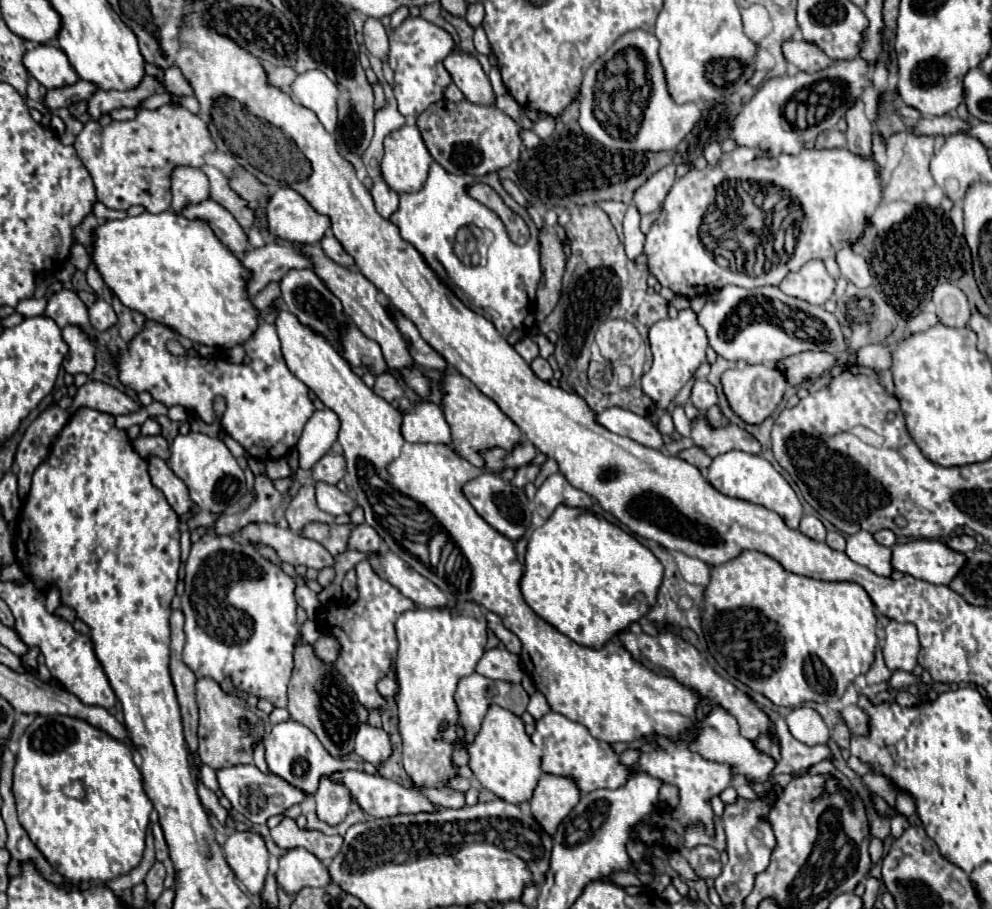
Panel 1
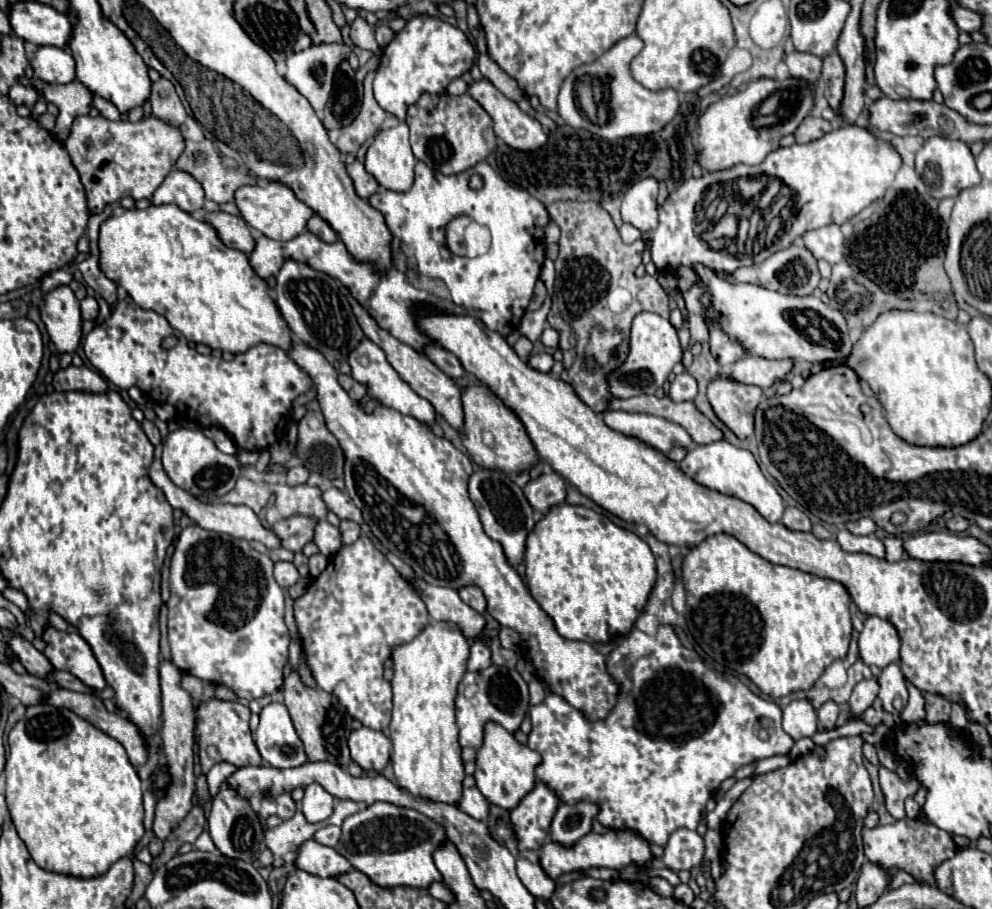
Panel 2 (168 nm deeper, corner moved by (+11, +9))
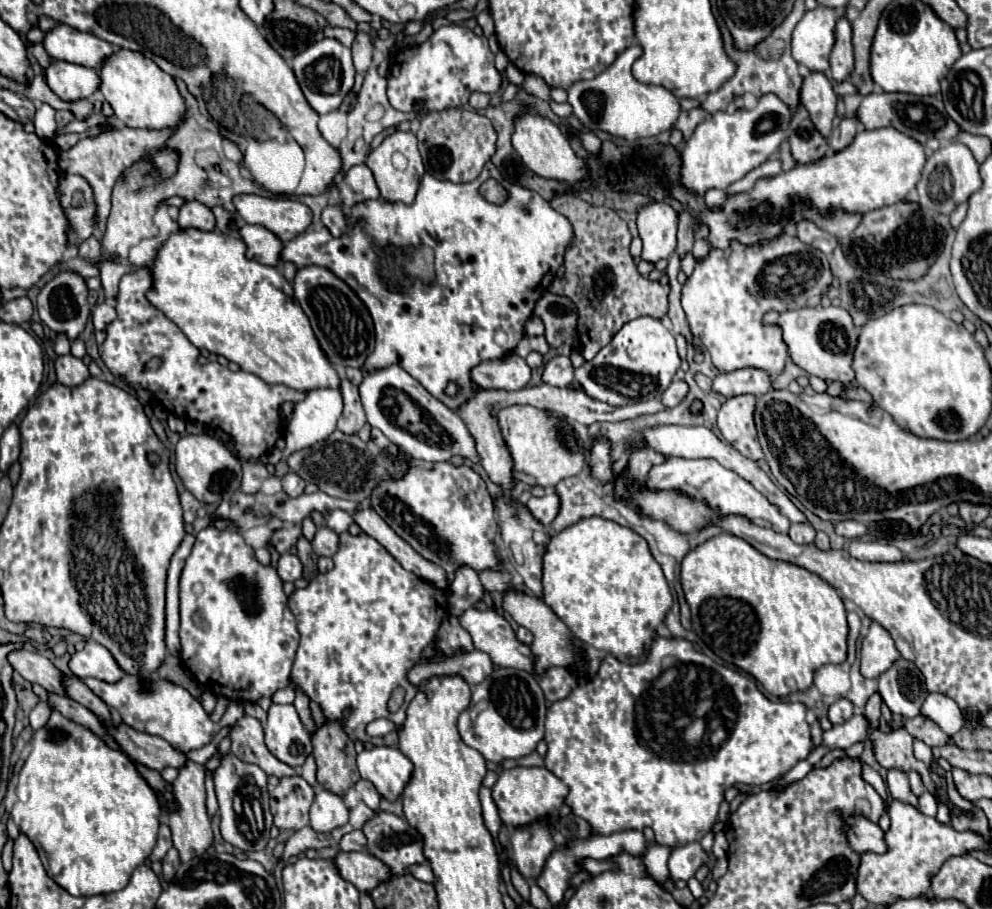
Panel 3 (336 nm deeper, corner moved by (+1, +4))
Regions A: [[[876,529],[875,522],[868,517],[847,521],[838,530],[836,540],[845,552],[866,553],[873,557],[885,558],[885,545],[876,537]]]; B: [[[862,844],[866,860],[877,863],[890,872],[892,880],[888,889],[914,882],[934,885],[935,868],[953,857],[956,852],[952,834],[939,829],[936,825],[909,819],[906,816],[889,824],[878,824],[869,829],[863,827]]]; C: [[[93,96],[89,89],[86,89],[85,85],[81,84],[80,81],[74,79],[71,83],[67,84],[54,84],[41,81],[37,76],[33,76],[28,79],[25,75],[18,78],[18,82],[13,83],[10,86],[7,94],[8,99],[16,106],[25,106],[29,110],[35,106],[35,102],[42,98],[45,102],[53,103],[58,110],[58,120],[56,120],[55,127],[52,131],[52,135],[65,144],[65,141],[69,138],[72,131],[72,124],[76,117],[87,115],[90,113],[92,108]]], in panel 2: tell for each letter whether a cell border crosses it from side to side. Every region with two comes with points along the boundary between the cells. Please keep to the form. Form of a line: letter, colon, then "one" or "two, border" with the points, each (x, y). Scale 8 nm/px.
A: two, border (843, 528), (857, 535), (874, 534)
B: two, border (890, 872), (895, 869), (905, 870), (916, 881)
C: two, border (17, 83), (34, 88), (40, 97)

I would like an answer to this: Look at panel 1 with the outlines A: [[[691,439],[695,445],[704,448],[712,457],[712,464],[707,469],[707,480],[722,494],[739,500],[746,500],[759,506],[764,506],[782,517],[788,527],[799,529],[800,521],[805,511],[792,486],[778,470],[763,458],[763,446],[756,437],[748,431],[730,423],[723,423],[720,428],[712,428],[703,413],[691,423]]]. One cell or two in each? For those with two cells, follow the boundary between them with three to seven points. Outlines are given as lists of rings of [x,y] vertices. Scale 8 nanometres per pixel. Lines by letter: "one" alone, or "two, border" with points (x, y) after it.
A: two, border (762, 455), (740, 449), (732, 449), (717, 455), (713, 459)

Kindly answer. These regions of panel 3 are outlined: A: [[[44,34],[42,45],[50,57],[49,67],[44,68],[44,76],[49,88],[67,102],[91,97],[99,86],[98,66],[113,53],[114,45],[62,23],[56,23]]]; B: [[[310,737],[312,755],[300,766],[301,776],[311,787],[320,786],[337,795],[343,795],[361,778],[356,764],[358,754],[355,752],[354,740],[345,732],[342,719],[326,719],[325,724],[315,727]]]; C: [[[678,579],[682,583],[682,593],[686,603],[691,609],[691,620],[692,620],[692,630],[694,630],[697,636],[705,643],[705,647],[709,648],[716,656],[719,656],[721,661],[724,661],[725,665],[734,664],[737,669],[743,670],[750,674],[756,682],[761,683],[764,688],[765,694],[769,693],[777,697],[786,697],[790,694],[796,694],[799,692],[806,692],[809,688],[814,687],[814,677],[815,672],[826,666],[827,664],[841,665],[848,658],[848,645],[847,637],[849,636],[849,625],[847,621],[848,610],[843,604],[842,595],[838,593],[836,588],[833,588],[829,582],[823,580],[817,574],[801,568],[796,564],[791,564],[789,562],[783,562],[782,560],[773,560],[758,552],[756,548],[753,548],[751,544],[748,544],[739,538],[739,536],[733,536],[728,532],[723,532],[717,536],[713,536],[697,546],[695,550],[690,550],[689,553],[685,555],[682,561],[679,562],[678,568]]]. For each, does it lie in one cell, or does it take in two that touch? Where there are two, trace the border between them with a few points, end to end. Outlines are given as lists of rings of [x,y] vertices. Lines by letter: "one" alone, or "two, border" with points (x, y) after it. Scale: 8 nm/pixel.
A: two, border (50, 59), (64, 59), (80, 65), (93, 67), (96, 70)
B: two, border (312, 754), (315, 763), (315, 779), (318, 785)
C: one

